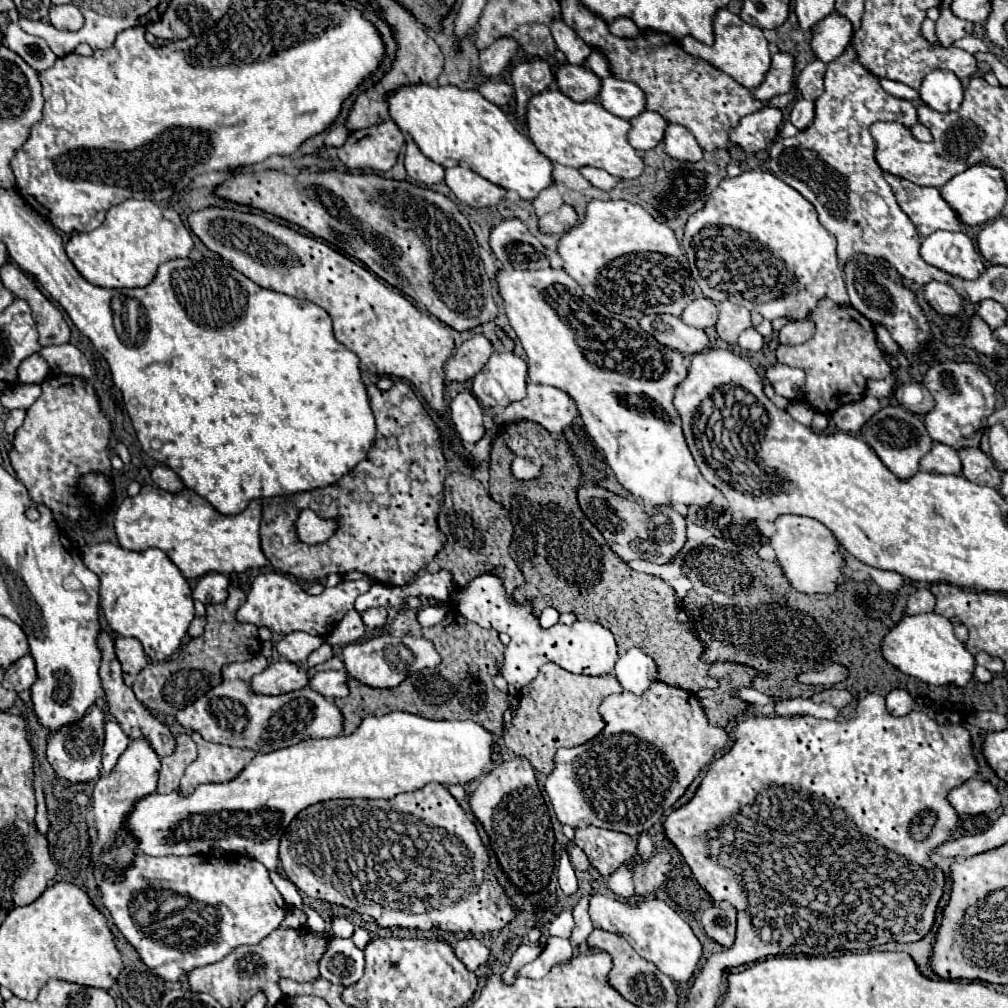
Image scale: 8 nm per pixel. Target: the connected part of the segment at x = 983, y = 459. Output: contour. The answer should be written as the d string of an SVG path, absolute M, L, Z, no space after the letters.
M961 448L959 456L963 464L961 474L967 480L975 484L985 484L991 488L1001 486L1001 472L995 468L991 458L981 448Z

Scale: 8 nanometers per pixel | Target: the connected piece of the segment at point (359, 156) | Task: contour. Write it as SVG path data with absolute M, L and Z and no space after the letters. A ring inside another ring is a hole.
M385 120L381 124L375 124L375 126L369 126L369 128L363 128L363 130L357 130L357 132L351 132L347 142L339 148L319 148L317 150L317 156L319 158L339 158L349 170L365 170L365 168L371 168L373 172L387 172L395 166L397 162L397 156L401 152L401 146L403 146L403 134L399 132L399 128L393 124L393 120Z

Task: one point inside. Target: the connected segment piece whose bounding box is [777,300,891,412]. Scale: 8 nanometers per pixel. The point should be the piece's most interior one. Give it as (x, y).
(843, 353)

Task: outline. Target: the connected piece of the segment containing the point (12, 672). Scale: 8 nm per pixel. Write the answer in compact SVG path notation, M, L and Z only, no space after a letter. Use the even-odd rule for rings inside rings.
M25 654L23 658L19 658L15 664L11 664L5 670L3 688L13 690L13 692L23 692L23 690L29 690L35 680L37 680L37 672L35 672L33 658Z

